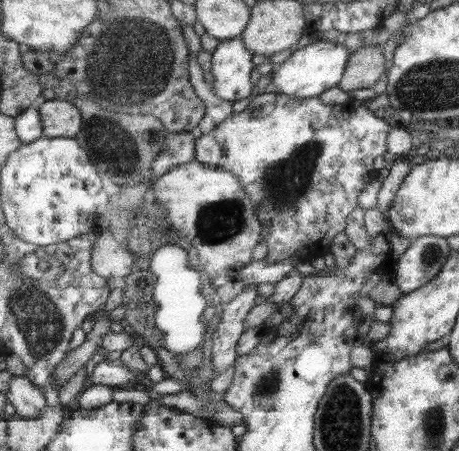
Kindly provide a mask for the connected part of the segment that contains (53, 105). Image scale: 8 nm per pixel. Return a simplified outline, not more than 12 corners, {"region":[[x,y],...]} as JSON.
{"region":[[64,99],[40,101],[44,136],[74,137],[82,114]]}

